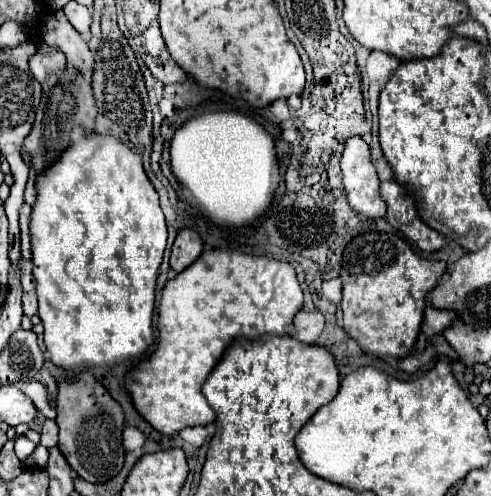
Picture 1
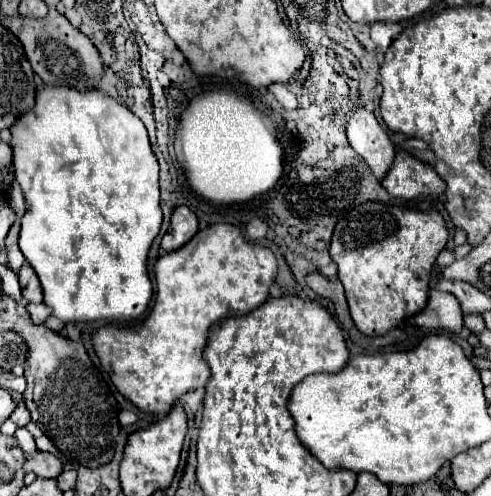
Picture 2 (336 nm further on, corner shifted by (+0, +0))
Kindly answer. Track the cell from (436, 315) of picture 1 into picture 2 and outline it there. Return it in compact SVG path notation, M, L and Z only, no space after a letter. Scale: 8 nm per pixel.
M431 289L429 299L427 299L427 309L431 309L435 313L435 317L439 319L437 329L445 329L445 331L451 331L451 333L461 331L463 311L461 311L459 301L453 295Z

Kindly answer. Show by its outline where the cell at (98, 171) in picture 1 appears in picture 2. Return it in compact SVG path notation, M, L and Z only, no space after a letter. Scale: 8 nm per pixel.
M43 85L37 91L35 105L29 113L21 115L11 125L11 147L13 147L13 167L15 167L15 179L21 185L27 211L21 221L21 235L19 235L19 249L29 261L29 265L37 271L41 285L43 285L43 295L45 303L53 309L51 315L59 317L63 323L71 321L107 321L107 323L125 323L131 321L133 317L139 317L141 313L147 311L147 305L153 295L153 287L147 275L147 253L161 229L161 207L159 207L159 165L157 157L151 151L147 129L141 123L137 115L133 115L125 105L117 103L113 97L109 97L105 91L91 89L87 93L77 91L75 87L65 87L65 85Z

